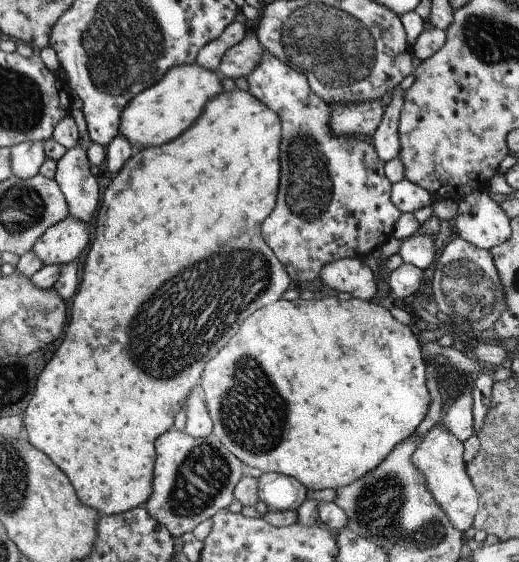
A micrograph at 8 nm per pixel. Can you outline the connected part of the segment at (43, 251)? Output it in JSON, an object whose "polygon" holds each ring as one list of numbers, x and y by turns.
{"polygon":[[69,216,50,226,31,247,42,265,62,265,75,261,87,244,86,225]]}

